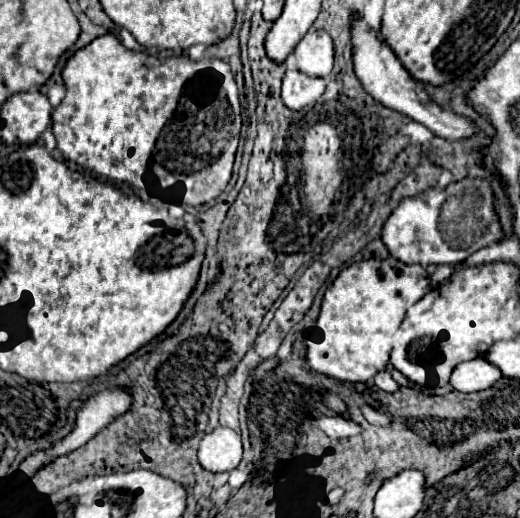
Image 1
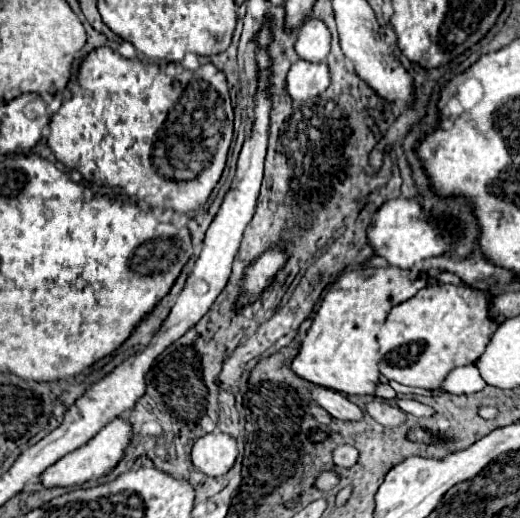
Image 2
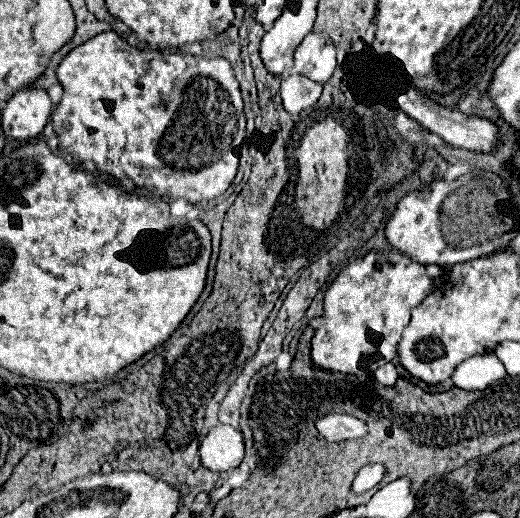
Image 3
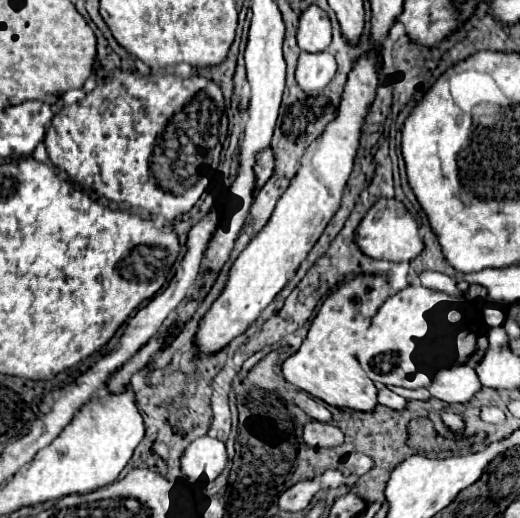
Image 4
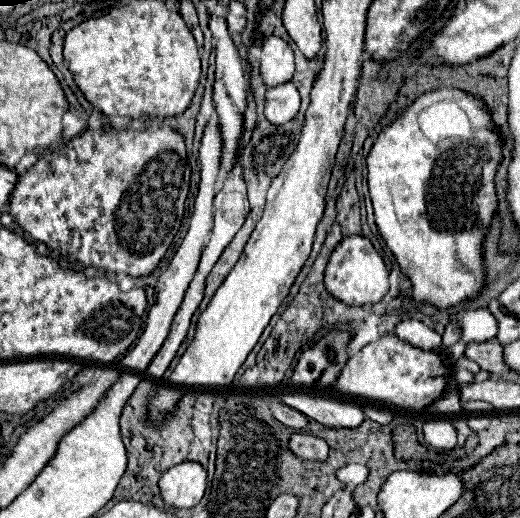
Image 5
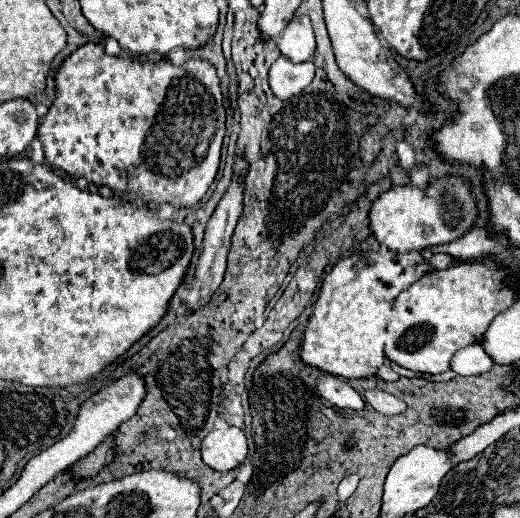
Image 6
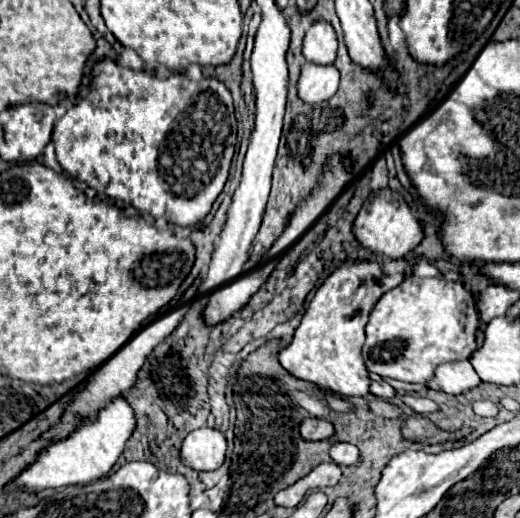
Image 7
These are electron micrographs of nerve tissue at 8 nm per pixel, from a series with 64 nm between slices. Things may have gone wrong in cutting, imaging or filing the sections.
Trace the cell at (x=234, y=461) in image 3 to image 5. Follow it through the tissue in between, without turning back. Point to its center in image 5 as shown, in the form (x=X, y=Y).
(x=184, y=486)

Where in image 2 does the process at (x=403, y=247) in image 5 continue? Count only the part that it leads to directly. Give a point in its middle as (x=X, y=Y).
(x=497, y=122)

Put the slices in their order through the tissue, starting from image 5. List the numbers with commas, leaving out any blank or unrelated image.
5, 4, 7, 2, 6, 1, 3

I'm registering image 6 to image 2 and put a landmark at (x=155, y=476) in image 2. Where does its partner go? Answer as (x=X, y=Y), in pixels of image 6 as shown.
(x=163, y=476)

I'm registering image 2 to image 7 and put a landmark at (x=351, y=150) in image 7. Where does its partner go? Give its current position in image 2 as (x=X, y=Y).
(x=343, y=141)

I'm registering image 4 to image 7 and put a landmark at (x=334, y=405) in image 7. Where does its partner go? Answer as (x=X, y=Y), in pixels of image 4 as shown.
(x=339, y=411)

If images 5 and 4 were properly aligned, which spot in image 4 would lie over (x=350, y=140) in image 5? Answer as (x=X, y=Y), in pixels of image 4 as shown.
(x=384, y=105)

